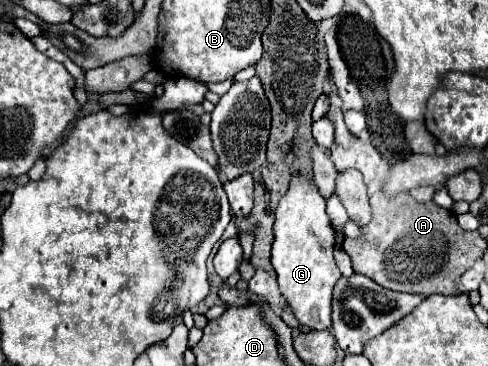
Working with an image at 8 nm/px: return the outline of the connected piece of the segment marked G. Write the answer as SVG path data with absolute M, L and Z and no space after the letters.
M292 178L286 196L276 208L272 266L278 274L278 286L286 302L292 306L296 320L306 330L332 328L332 288L342 276L334 256L334 230L326 214L326 202L318 194L316 184L306 178Z

